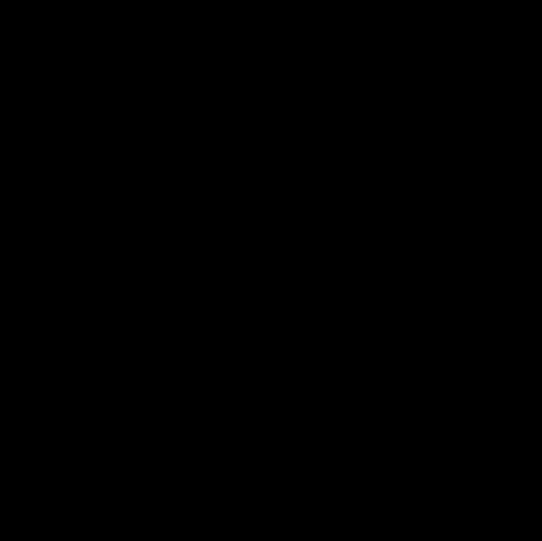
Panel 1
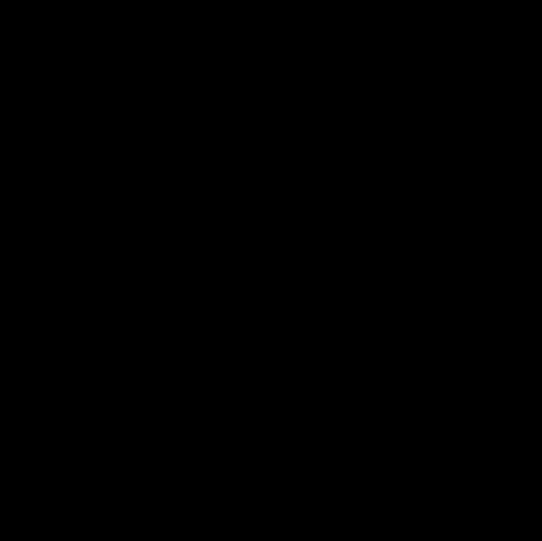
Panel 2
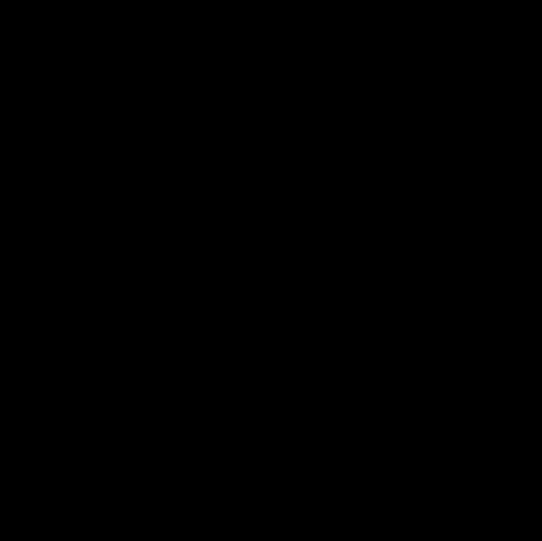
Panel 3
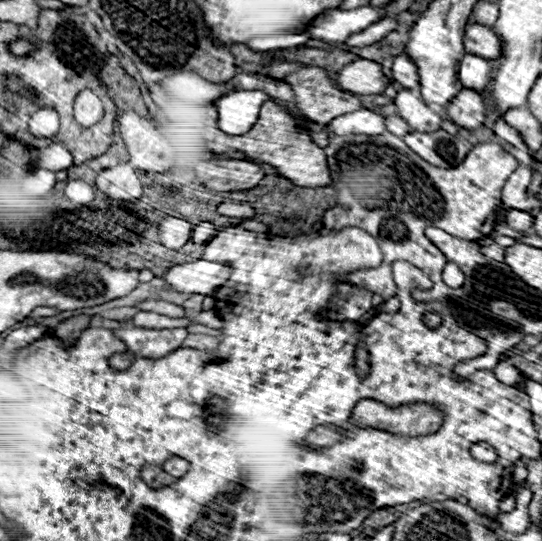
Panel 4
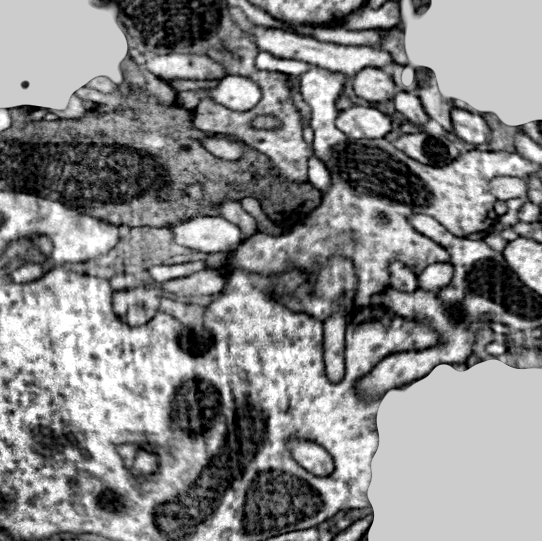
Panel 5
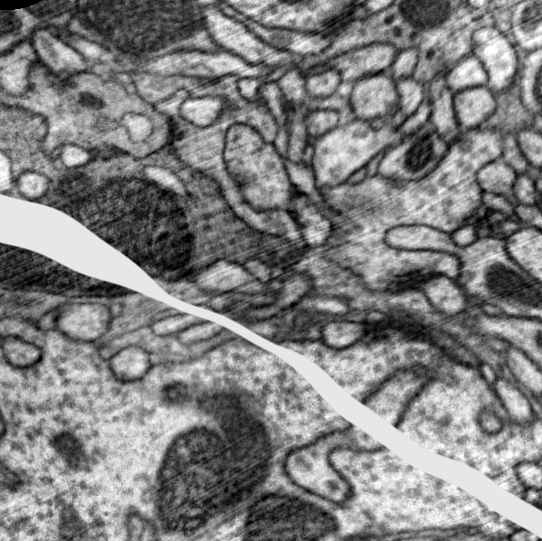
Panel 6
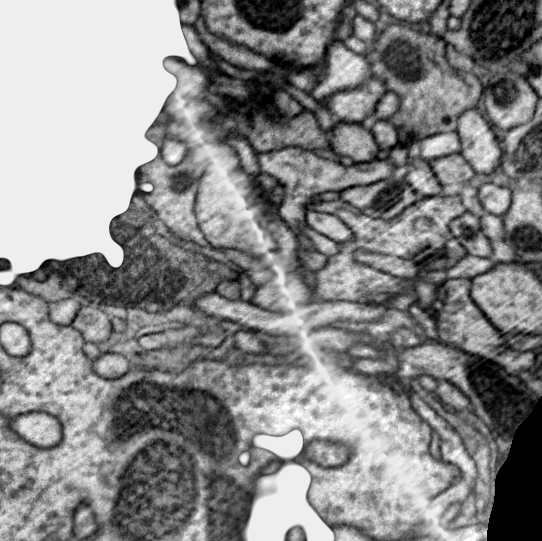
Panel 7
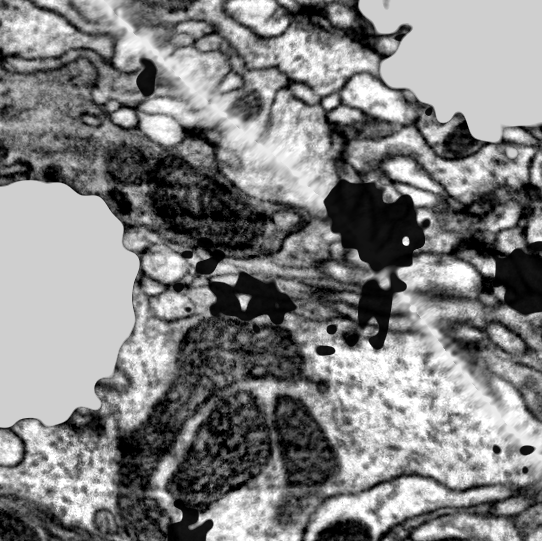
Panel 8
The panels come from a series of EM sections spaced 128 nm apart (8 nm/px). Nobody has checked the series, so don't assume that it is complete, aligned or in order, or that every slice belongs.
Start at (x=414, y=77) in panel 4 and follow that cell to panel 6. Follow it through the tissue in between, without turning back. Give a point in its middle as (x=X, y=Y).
(x=404, y=64)

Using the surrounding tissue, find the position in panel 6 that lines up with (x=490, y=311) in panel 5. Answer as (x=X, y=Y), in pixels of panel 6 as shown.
(x=503, y=308)

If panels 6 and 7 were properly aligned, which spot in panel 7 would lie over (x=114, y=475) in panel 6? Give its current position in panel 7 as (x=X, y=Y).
(x=78, y=463)

